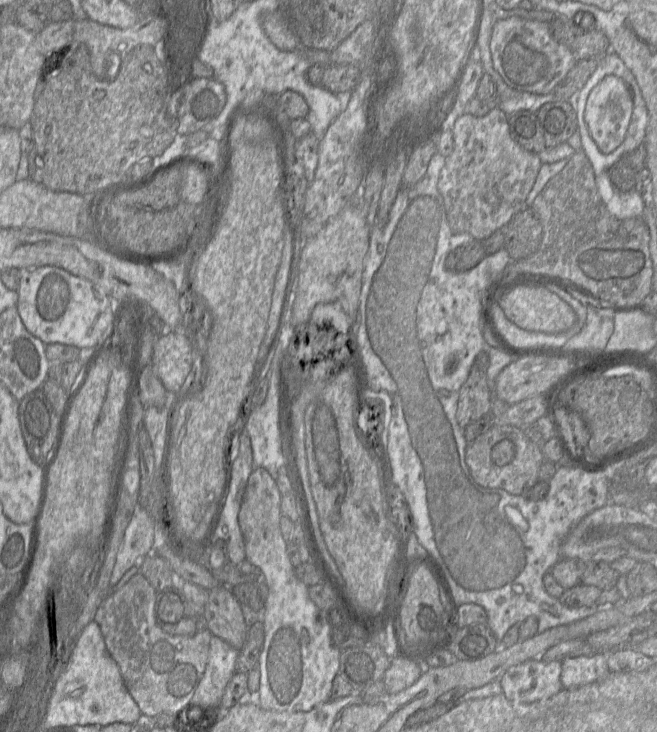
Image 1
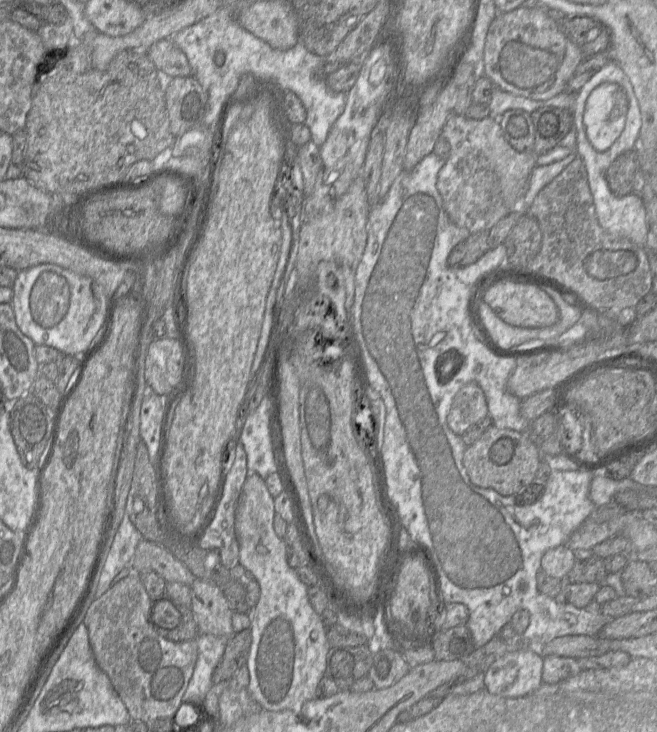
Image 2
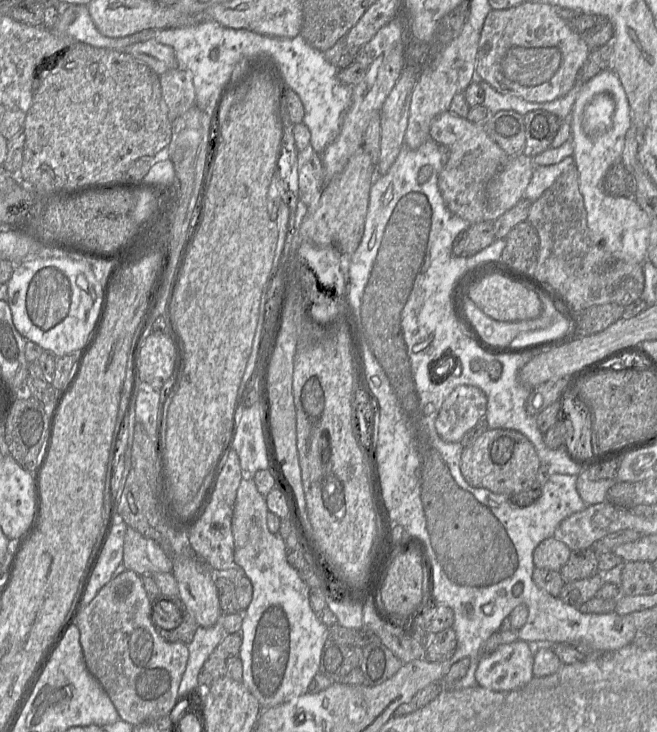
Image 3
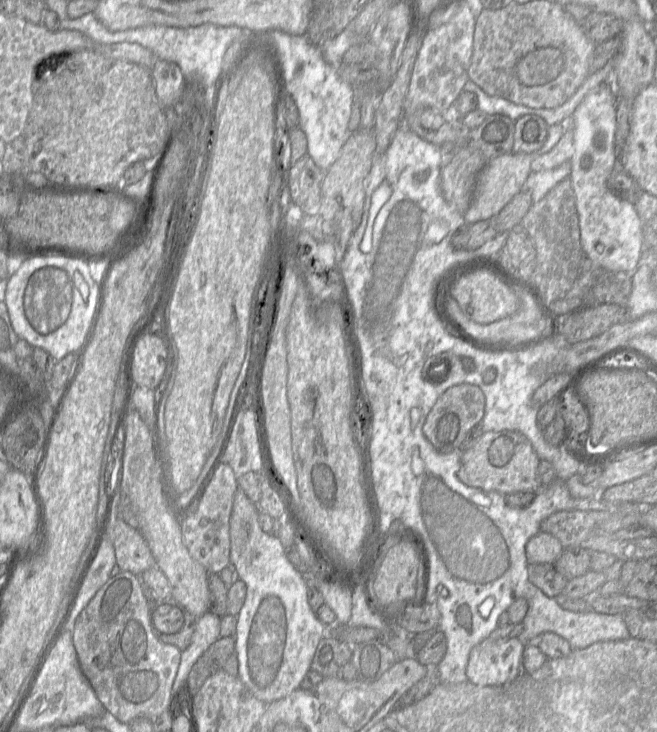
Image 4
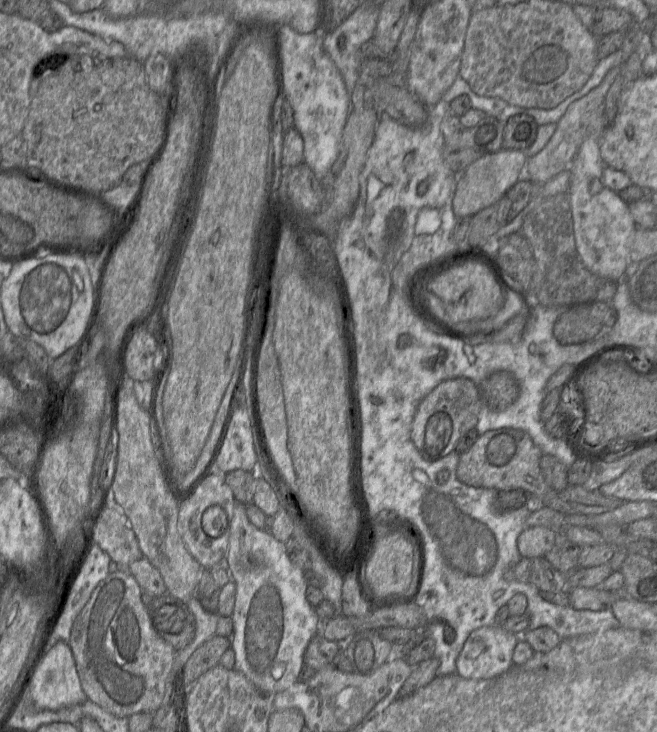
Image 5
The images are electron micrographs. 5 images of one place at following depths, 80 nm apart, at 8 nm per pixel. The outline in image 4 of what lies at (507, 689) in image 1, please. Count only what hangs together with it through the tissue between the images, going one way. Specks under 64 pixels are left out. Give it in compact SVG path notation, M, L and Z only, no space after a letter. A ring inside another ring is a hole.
M522 638L484 639L470 652L466 668L470 682L480 686L502 686L522 673L526 642Z

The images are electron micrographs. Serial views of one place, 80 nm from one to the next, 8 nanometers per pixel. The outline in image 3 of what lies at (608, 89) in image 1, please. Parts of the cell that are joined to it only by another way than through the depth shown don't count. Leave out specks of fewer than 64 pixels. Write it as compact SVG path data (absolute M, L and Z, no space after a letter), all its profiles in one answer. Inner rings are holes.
M607 94L596 95L587 105L583 115L583 129L590 138L598 138L613 126L615 101Z

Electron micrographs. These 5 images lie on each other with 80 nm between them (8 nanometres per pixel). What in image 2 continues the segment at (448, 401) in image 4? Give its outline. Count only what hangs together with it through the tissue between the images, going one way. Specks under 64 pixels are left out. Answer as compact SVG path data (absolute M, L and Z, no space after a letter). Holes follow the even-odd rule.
M476 382L464 385L455 395L447 415L449 428L457 435L462 435L471 425L488 415L488 405L482 388Z

